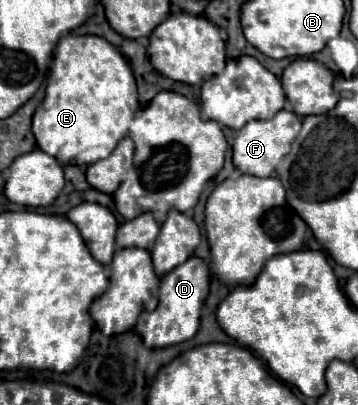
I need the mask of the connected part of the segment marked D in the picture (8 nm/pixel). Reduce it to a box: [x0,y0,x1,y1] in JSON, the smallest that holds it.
[134,256,210,348]

